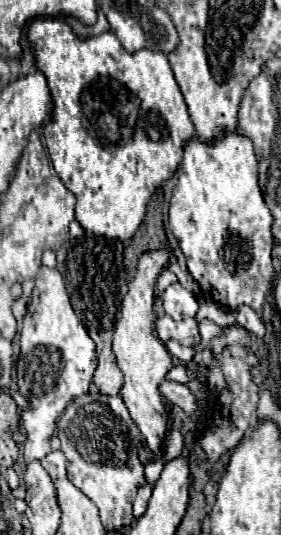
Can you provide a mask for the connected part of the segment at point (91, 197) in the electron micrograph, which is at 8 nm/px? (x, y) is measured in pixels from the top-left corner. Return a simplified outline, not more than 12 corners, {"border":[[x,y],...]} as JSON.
{"border":[[58,18],[26,38],[38,132],[86,232],[122,242],[194,124],[166,54]]}

